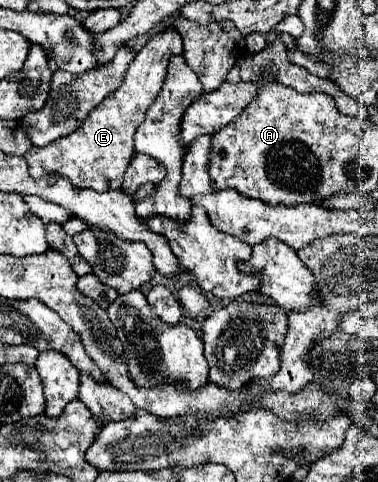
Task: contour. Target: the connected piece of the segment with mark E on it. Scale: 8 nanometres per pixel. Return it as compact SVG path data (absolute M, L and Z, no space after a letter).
M165 27L163 31L155 33L151 41L131 61L123 85L115 93L111 93L99 107L95 107L77 131L45 147L33 147L31 153L27 153L25 161L29 165L31 177L61 175L67 177L75 189L93 189L97 193L121 189L123 175L135 155L133 135L137 127L145 121L147 109L163 87L169 59L173 55L179 55L181 51L183 39L175 31L175 27Z

